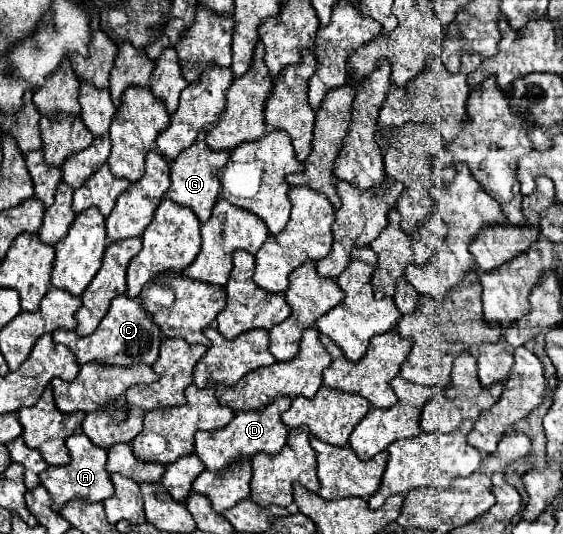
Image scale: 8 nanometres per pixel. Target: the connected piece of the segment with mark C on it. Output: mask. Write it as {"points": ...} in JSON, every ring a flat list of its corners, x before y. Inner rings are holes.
{"points":[[120,294,112,300,110,310,98,324,98,328,90,336,78,336,74,330,56,330,54,342,68,346,78,364,86,362,104,362,104,364,118,364,118,366,134,366,134,364,148,364,152,366,158,358,160,350,160,328,152,322,152,316,142,310,140,298,128,298,126,294]]}

